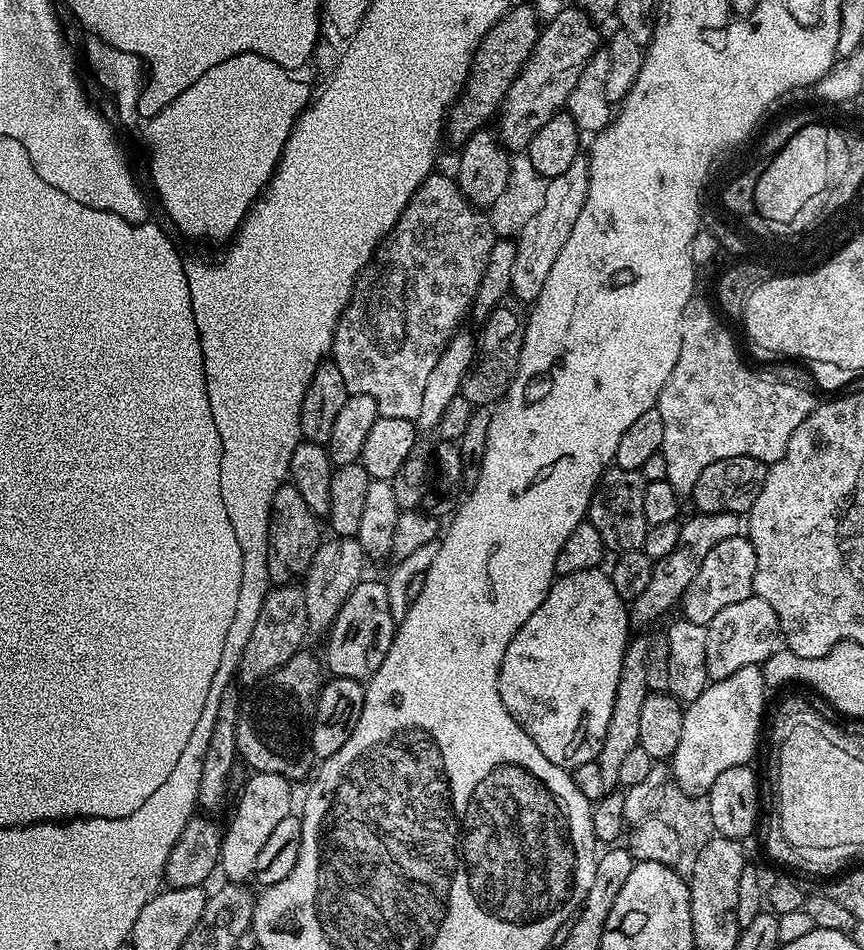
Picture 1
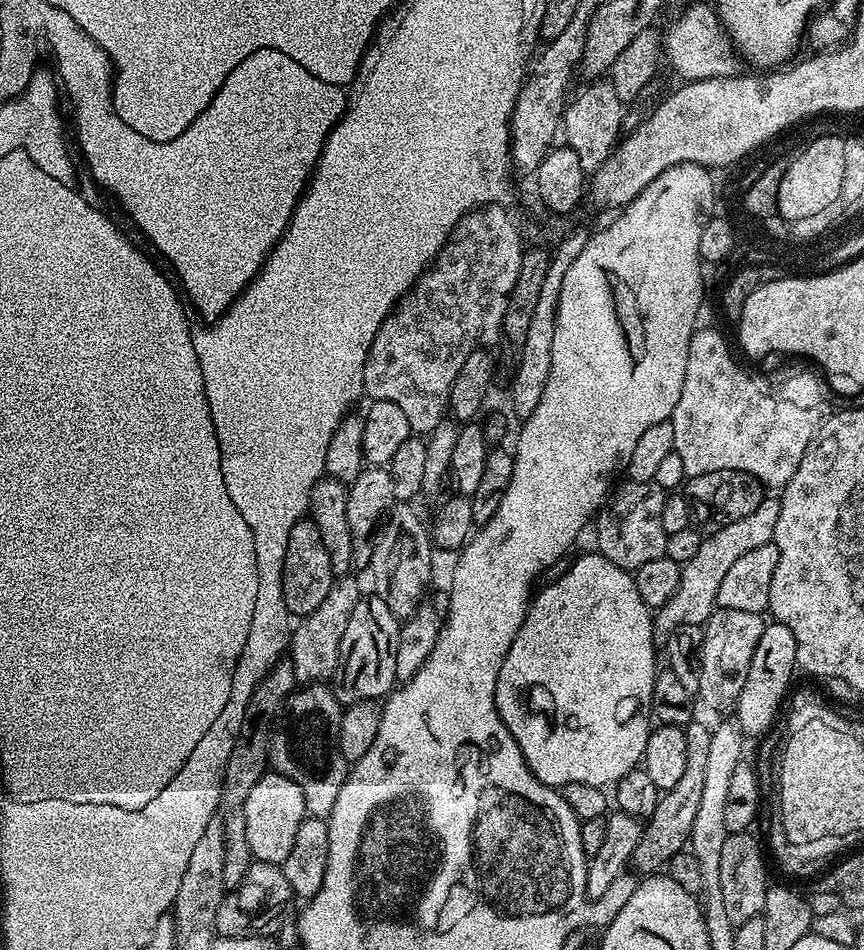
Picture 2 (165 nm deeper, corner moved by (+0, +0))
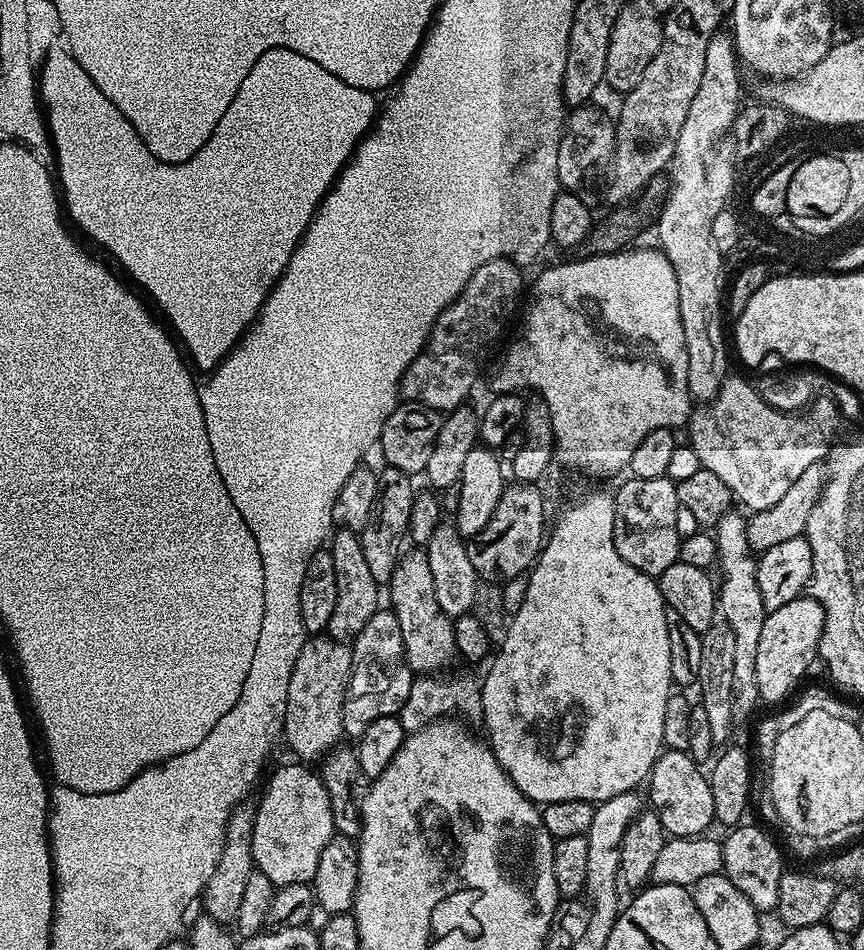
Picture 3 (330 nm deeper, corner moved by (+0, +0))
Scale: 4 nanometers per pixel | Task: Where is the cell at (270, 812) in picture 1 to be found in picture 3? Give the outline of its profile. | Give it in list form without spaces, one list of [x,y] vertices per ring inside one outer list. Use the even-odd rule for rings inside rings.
[[[300,762],[284,764],[268,780],[264,797],[255,805],[252,863],[276,886],[315,881],[322,850],[336,832],[330,794],[311,767]]]

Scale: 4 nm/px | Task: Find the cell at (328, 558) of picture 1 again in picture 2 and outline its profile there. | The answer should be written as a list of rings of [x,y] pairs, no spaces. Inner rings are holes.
[[[340,578],[333,583],[330,594],[322,601],[322,606],[314,610],[308,616],[299,621],[300,624],[290,632],[290,659],[292,669],[296,672],[296,679],[301,685],[317,682],[331,681],[339,664],[339,644],[342,642],[342,634],[346,630],[346,624],[350,621],[360,598],[362,590],[360,584],[353,578]]]

